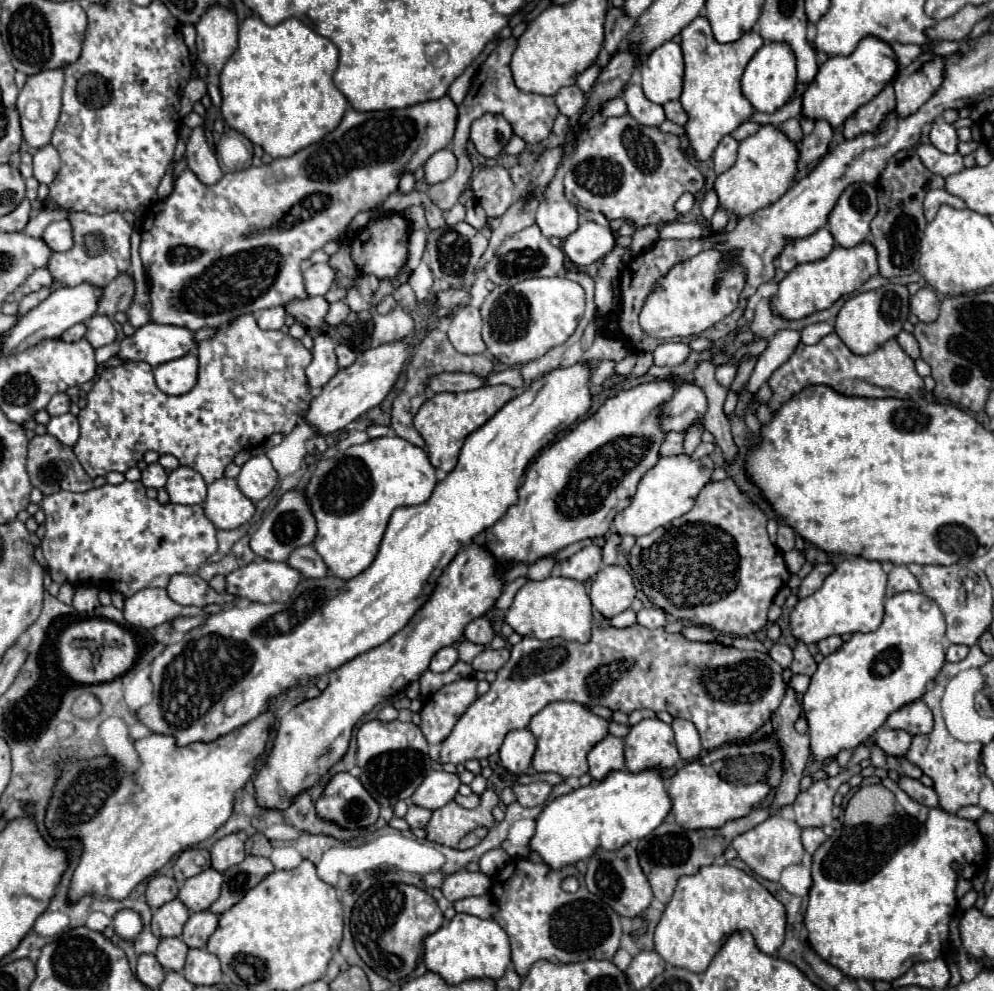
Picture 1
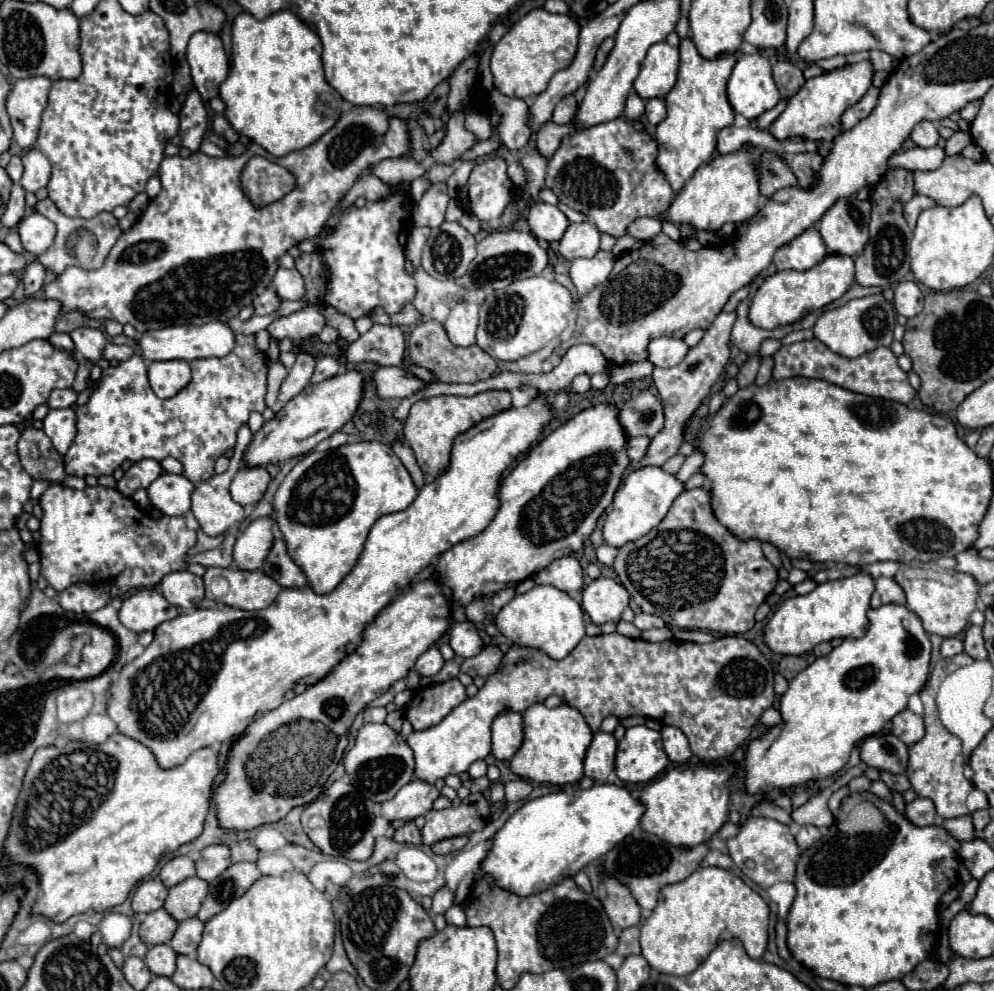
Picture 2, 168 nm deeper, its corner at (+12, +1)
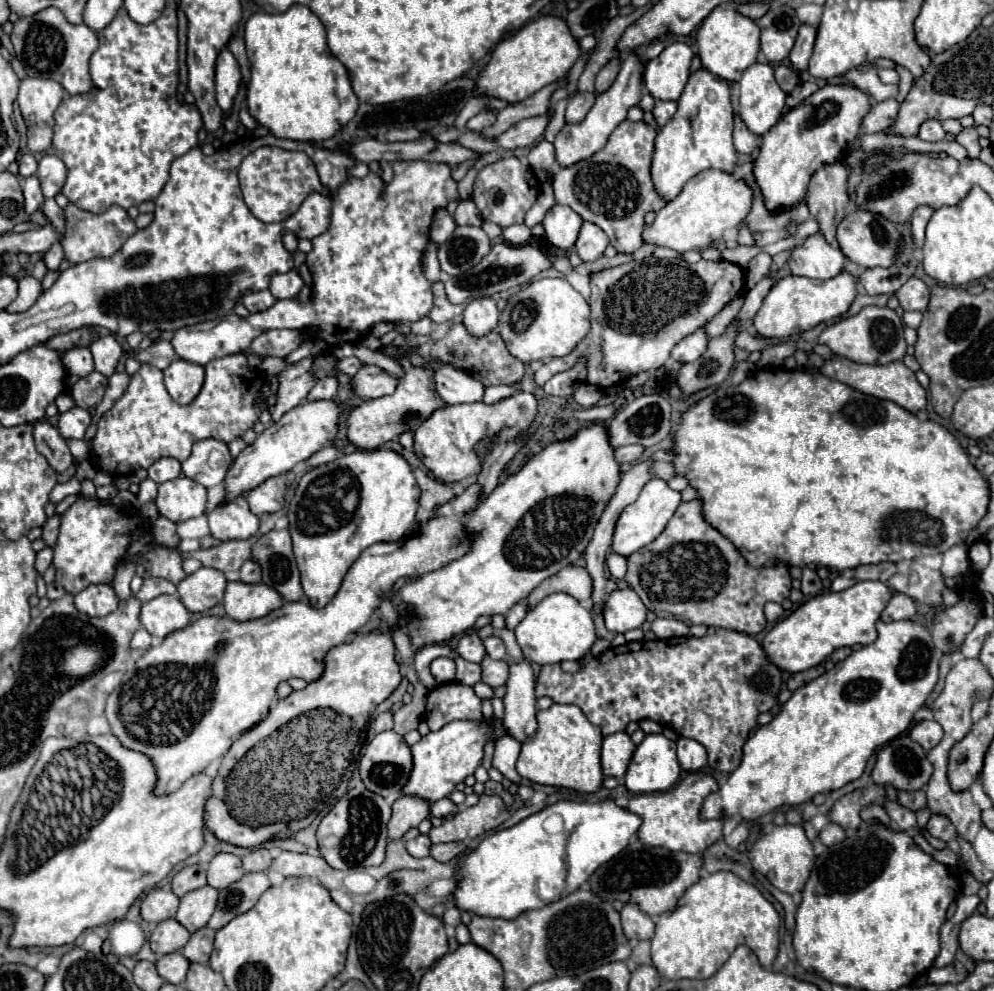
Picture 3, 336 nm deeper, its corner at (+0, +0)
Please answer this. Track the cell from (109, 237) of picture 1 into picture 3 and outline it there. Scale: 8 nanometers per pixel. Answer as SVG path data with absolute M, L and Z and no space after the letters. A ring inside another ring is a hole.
M69 203L63 209L63 215L65 215L65 235L61 239L61 245L65 251L65 259L73 265L91 259L111 259L123 247L123 243L137 231L135 221L121 207L109 207L105 213L95 215L77 209L73 203Z

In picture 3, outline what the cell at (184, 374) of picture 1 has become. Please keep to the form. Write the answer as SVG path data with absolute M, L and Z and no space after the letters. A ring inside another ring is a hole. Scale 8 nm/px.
M175 359L165 371L165 387L169 391L169 395L181 403L187 405L191 403L197 393L201 391L203 385L203 377L205 377L205 369L201 365L189 363L185 359Z

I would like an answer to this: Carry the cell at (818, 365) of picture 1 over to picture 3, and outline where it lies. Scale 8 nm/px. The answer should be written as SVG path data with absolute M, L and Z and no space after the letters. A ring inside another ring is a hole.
M835 355L833 359L827 359L819 369L813 369L813 371L819 371L831 379L837 379L865 395L873 395L877 399L889 399L911 413L917 413L919 409L923 409L927 405L927 391L919 385L915 373L909 367L905 367L903 361L891 361L887 365L879 365L879 363L865 365L865 363L857 363L847 357Z

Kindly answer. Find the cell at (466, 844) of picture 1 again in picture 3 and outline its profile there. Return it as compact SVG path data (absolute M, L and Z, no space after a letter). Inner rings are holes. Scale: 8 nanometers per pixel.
M455 841L455 843L441 843L441 845L433 845L431 847L431 857L435 857L437 861L441 863L447 863L455 857L459 857L461 853L465 853L467 845L461 843L461 841Z

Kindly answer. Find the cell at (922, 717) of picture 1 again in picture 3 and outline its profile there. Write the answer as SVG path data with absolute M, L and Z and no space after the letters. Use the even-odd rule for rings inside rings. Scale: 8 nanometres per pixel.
M919 721L917 725L911 727L909 737L915 739L925 751L929 751L929 749L933 749L941 741L943 729L935 721Z

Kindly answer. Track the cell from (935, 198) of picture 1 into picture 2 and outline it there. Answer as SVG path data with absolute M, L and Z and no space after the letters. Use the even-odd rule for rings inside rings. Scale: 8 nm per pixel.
M913 196L907 204L905 204L905 220L907 220L907 224L913 228L915 226L915 222L917 222L917 216L923 212L923 210L927 210L927 208L933 208L933 206L937 206L931 198L927 198L927 196Z

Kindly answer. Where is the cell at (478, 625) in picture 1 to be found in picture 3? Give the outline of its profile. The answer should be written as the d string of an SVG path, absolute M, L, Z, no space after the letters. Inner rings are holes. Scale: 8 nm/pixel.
M475 629L467 631L467 633L459 639L457 653L459 653L463 659L471 661L471 663L481 663L483 657L487 655L487 653L485 653L485 645L483 645L483 641L481 641L481 637L477 635Z

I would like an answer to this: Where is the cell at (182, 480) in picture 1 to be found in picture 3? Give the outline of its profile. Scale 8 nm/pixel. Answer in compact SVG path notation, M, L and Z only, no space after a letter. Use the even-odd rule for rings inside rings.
M183 475L173 481L161 483L155 503L157 503L157 511L163 517L181 523L205 513L207 491L201 483Z

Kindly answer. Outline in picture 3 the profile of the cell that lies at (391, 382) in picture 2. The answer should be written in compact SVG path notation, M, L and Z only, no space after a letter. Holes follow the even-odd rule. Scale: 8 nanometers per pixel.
M365 365L363 371L359 371L353 377L353 387L359 397L363 399L379 399L385 395L391 395L397 389L399 379L389 375L377 365Z

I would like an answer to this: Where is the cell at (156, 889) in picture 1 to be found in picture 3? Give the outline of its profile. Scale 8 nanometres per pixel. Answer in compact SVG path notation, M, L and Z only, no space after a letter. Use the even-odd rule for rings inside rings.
M151 889L145 897L143 897L143 903L141 903L141 917L145 921L153 921L153 923L159 923L159 921L165 921L165 919L171 919L175 917L175 911L177 911L177 905L179 905L179 897L169 891L169 889Z

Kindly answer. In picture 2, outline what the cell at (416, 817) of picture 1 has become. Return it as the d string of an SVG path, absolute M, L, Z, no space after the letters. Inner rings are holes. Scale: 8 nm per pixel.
M409 822L407 826L403 826L403 828L397 828L397 832L395 832L395 842L399 842L399 844L413 844L413 846L419 846L421 844L421 832L419 832L419 828L415 826L415 822Z

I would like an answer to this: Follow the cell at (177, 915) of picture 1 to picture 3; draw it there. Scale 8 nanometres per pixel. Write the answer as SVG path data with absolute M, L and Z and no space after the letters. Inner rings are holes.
M165 919L155 927L149 941L151 941L153 953L165 955L165 953L183 949L189 937L191 937L191 933L177 919Z

